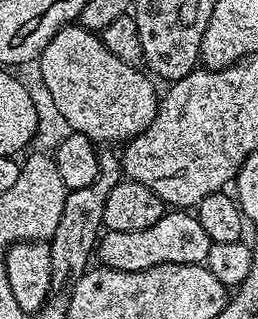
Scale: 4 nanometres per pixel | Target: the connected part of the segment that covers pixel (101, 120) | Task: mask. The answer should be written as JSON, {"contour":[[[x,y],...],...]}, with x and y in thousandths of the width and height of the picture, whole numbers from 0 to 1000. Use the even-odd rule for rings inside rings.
{"contour":[[[306,78],[244,85],[178,141],[151,197],[194,304],[291,420],[349,429],[376,455],[477,451],[597,379],[612,345],[605,260],[539,207],[442,179],[376,100]]]}

